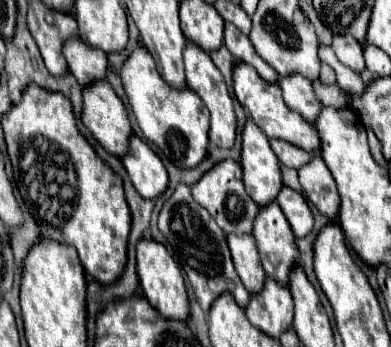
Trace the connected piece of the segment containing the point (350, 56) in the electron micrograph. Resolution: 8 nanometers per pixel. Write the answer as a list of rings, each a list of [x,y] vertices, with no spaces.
[[[334,36],[334,42],[332,42],[332,48],[336,52],[336,56],[346,64],[350,66],[354,72],[362,72],[366,68],[364,64],[364,48],[360,46],[358,40],[354,40],[354,36]]]

